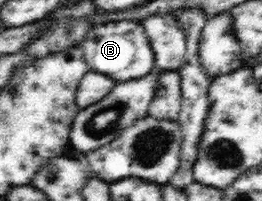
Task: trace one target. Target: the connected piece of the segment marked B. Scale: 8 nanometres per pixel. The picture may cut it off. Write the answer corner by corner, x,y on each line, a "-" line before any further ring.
111,21
95,25
86,34
86,39
81,45
90,70
109,76
117,80
117,83
133,80
133,78
143,78
156,70
153,49
139,21

